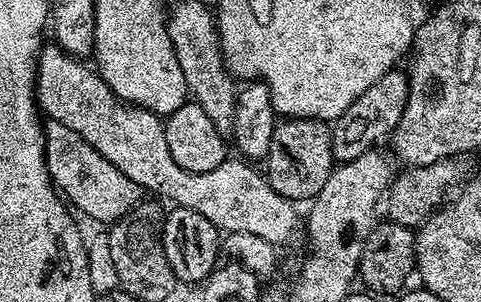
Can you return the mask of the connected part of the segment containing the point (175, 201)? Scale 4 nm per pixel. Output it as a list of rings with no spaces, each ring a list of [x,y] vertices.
[[[55,43],[45,44],[41,48],[36,58],[36,103],[39,112],[47,120],[62,123],[70,127],[70,131],[78,131],[78,135],[86,139],[86,143],[90,143],[94,151],[110,159],[110,163],[114,163],[114,167],[118,167],[118,171],[122,171],[126,179],[134,179],[134,183],[138,183],[145,194],[156,199],[165,197],[166,200],[172,201],[168,203],[181,209],[198,211],[198,215],[210,219],[210,223],[214,223],[217,229],[225,234],[259,235],[261,239],[266,239],[270,244],[280,247],[283,246],[283,241],[290,240],[299,229],[301,232],[302,217],[301,214],[300,217],[296,214],[297,206],[282,195],[278,195],[270,187],[267,176],[261,170],[259,173],[258,170],[251,169],[248,166],[251,164],[240,159],[235,159],[236,161],[225,159],[221,165],[214,167],[214,171],[201,173],[191,173],[178,167],[178,163],[174,163],[174,155],[170,155],[170,147],[166,147],[161,114],[151,109],[144,109],[140,105],[121,101],[116,92],[100,78],[95,68],[88,66],[87,69],[84,64],[83,60],[71,57]]]

